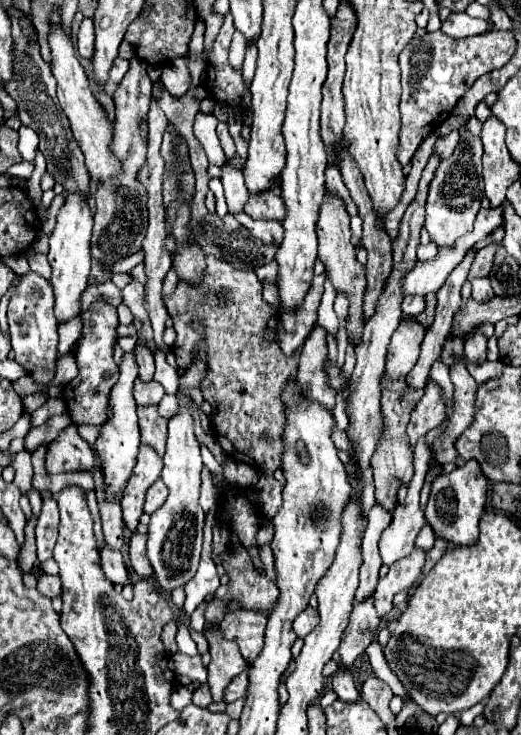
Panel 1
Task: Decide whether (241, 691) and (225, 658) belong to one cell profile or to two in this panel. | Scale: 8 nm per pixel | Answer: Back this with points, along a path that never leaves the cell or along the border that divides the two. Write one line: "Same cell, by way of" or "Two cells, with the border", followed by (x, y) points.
Two cells, with the border (224, 702), (225, 689), (227, 689), (229, 683), (232, 683), (232, 680), (236, 678), (237, 675), (240, 675), (243, 671), (248, 670)

